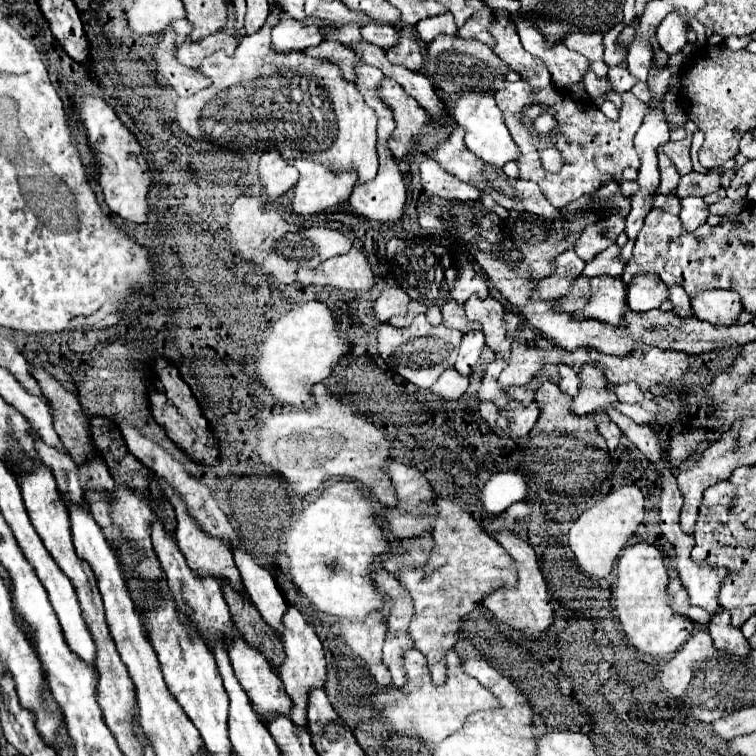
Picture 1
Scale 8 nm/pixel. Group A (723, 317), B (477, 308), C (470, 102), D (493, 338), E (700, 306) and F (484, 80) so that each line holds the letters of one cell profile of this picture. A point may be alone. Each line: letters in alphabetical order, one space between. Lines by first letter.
A E
B D
C
F

